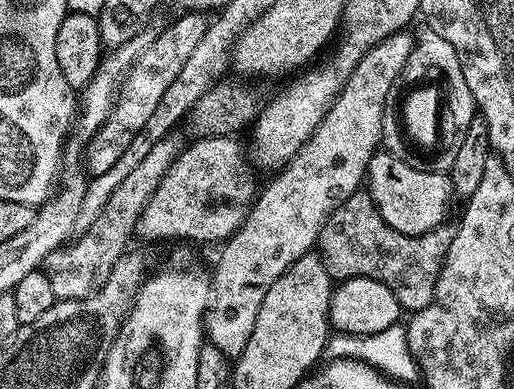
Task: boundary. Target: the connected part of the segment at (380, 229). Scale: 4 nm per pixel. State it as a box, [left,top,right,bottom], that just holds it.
[317,196,455,311]

